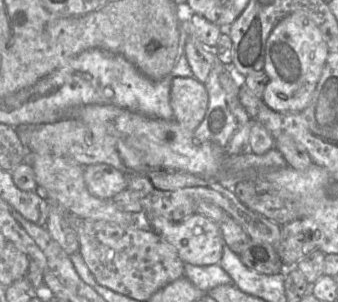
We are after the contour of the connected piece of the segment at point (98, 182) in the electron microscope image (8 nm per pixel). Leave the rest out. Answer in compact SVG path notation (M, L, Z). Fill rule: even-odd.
M105 163L84 166L84 181L89 193L102 199L111 199L127 188L126 175Z

